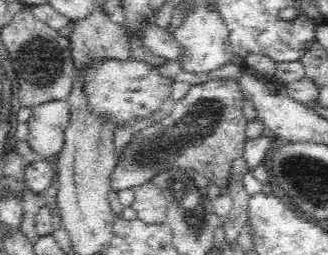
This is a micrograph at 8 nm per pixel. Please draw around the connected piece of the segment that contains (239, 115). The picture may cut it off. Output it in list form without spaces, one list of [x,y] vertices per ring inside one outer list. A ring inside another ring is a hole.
[[[222,78],[219,81],[209,81],[205,85],[193,85],[186,98],[175,105],[173,113],[159,125],[151,123],[138,135],[133,135],[132,142],[126,149],[124,162],[118,162],[111,175],[111,189],[123,191],[134,189],[144,183],[150,182],[158,171],[177,166],[179,168],[191,168],[208,179],[208,183],[215,185],[222,194],[227,194],[231,183],[231,171],[233,161],[244,159],[245,145],[250,139],[247,137],[247,125],[250,121],[243,114],[244,94],[241,83],[237,80]]]

